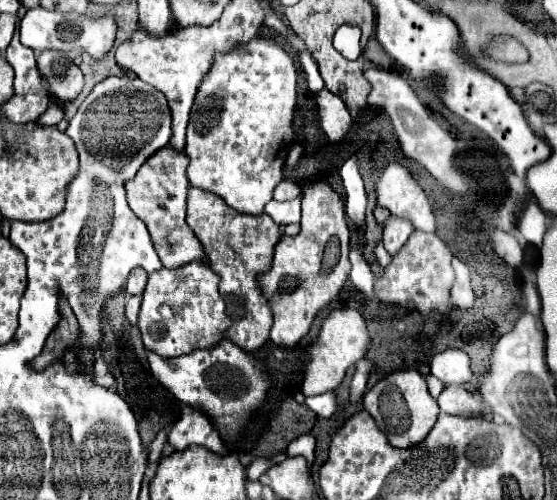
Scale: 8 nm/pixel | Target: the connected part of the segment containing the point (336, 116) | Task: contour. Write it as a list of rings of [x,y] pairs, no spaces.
[[[323,89],[317,93],[317,109],[319,109],[319,123],[327,139],[331,143],[339,143],[341,139],[345,139],[353,123],[345,103],[337,95]]]

